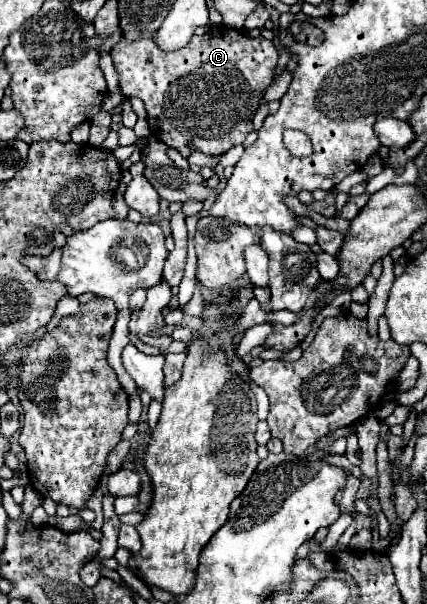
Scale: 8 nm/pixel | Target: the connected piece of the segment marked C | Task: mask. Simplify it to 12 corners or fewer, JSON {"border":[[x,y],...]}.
{"border":[[214,27],[162,53],[110,51],[156,139],[188,157],[242,145],[274,81],[264,37]]}

